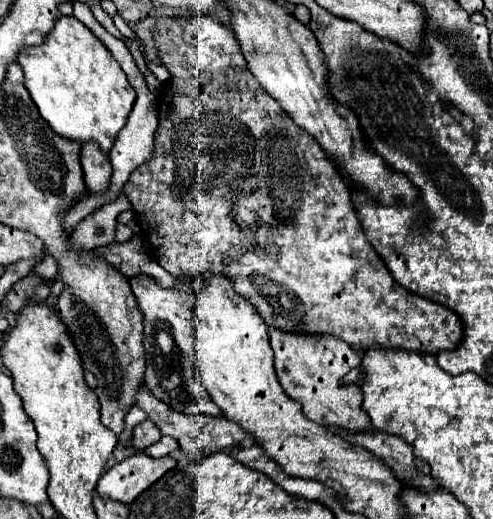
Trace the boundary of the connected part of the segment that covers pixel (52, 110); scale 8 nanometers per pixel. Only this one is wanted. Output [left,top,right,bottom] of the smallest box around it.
[17,17,135,155]

